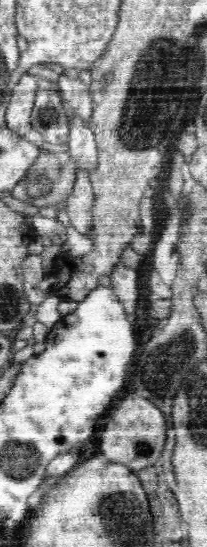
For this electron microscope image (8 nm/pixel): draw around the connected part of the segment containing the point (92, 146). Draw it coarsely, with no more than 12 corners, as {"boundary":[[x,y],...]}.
{"boundary":[[75,115],[69,124],[69,154],[90,174],[98,147],[94,132]]}

